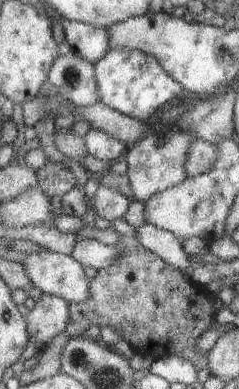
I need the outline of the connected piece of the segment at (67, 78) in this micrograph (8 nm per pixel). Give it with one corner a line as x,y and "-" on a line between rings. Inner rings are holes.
69,49
54,62
49,83
78,108
101,101
94,66

